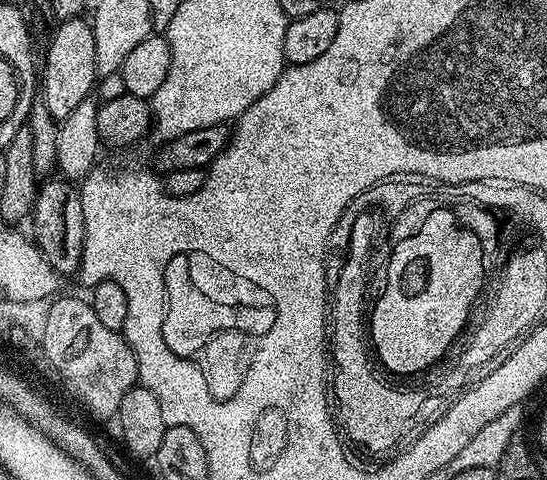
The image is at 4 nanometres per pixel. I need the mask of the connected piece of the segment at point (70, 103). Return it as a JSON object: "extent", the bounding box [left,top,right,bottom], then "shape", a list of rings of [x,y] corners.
{"extent":[38,16,98,120],"shape":[[[77,16],[74,18],[65,18],[63,21],[59,23],[60,27],[57,28],[56,31],[52,34],[52,39],[48,42],[48,63],[44,66],[44,74],[42,70],[42,77],[39,79],[38,82],[38,98],[42,105],[47,108],[50,112],[50,116],[57,120],[63,120],[64,118],[68,117],[70,112],[74,111],[74,108],[77,108],[78,104],[81,102],[86,101],[90,98],[90,95],[93,93],[94,87],[98,81],[98,75],[96,73],[96,65],[94,64],[94,32],[92,31],[92,23],[91,21],[85,20],[83,22],[83,17]]]}

